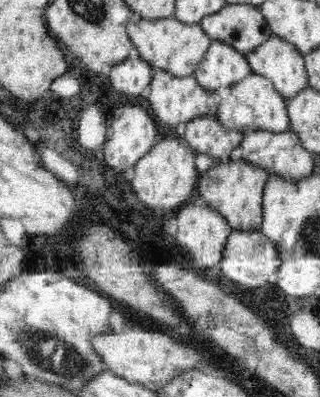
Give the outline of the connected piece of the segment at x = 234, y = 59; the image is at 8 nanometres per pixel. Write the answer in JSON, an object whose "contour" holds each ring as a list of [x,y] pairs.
{"contour":[[[214,40],[195,69],[194,76],[206,90],[217,90],[252,74],[247,55],[229,43]]]}

